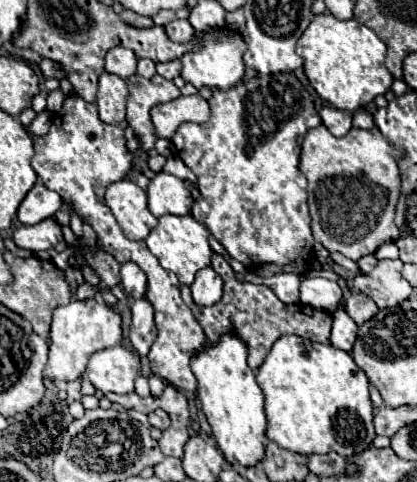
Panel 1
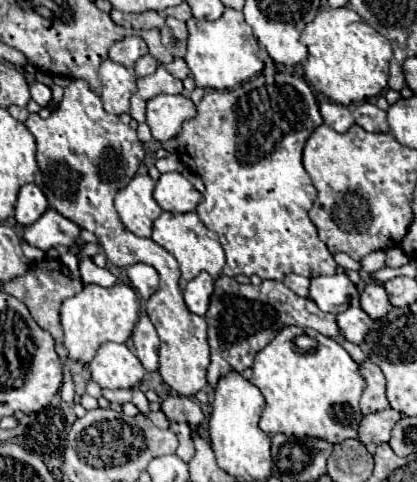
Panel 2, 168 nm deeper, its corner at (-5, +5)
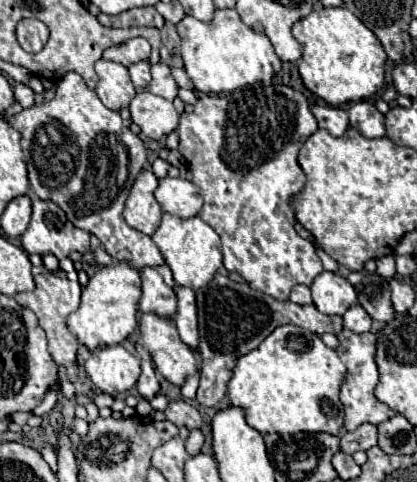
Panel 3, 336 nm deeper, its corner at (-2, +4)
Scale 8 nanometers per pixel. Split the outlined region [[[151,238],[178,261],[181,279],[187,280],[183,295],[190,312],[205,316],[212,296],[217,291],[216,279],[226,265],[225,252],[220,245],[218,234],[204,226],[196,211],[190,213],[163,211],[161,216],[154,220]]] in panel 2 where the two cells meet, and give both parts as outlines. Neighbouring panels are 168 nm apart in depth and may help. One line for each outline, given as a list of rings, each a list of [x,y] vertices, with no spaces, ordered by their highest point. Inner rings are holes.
[[[163,211],[161,216],[154,220],[151,238],[155,244],[159,244],[176,258],[183,280],[192,280],[202,272],[208,272],[210,276],[218,279],[226,265],[225,252],[220,245],[218,234],[204,226],[196,211],[190,213]]]
[[[202,272],[196,278],[187,281],[186,289],[183,291],[186,306],[190,312],[205,316],[216,291],[216,278],[210,276],[208,272]]]

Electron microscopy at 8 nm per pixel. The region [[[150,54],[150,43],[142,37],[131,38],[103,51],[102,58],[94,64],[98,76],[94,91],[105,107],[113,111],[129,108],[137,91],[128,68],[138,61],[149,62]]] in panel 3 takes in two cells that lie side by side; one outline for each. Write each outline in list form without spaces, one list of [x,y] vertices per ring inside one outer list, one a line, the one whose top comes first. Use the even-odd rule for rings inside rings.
[[[137,37],[122,42],[120,45],[108,47],[108,49],[103,51],[102,58],[129,68],[130,65],[138,63],[138,61],[149,62],[150,54],[151,47],[149,41],[142,37]]]
[[[101,58],[94,64],[94,71],[98,76],[94,91],[103,105],[113,111],[129,108],[137,91],[130,79],[128,67]]]

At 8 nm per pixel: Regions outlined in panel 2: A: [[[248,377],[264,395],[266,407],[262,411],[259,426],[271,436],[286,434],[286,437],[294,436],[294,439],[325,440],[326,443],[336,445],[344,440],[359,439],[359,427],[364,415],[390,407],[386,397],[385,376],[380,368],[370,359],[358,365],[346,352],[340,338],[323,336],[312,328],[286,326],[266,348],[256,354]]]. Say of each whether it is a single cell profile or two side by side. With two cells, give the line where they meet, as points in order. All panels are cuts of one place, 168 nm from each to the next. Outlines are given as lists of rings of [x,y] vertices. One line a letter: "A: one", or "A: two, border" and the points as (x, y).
A: two, border (359, 365), (359, 373), (366, 382), (358, 402), (363, 415)

